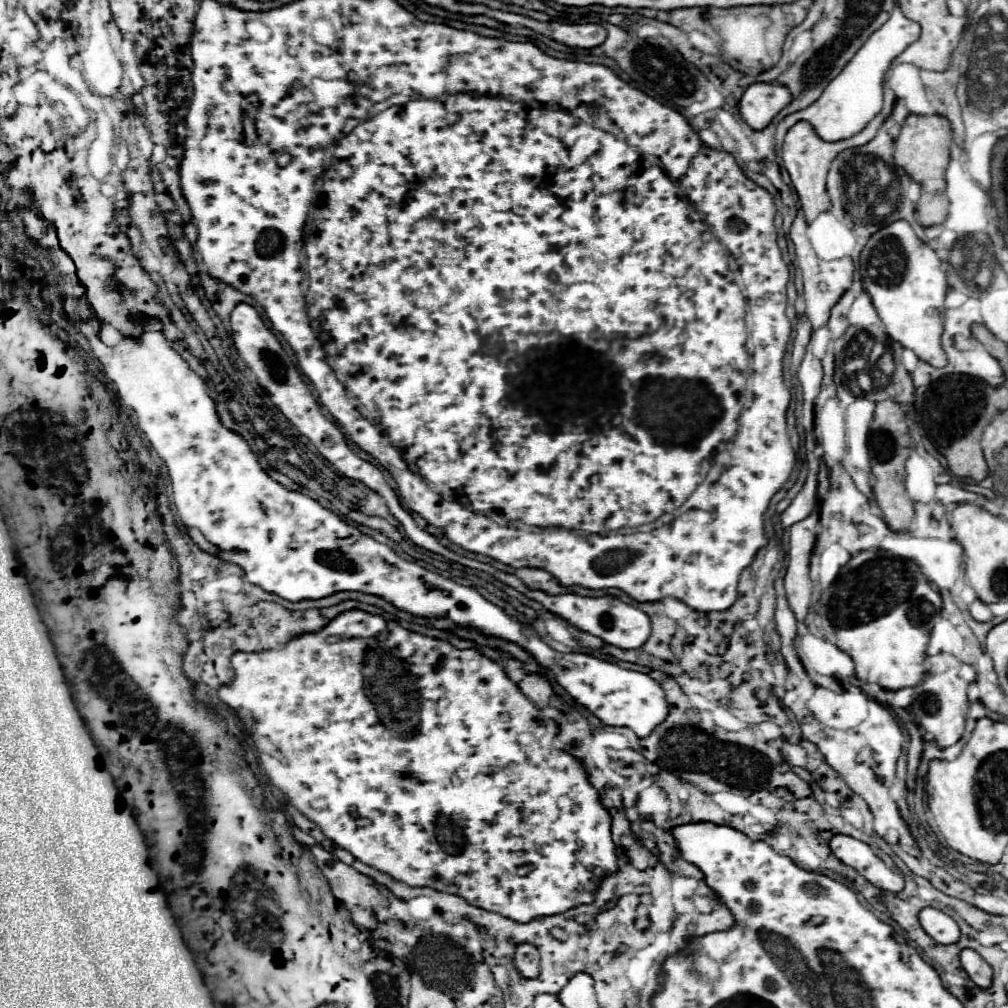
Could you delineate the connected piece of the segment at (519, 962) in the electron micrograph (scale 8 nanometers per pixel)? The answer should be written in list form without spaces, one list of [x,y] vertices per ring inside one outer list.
[[[523,943],[515,951],[515,965],[523,973],[523,977],[537,977],[539,973],[539,953],[533,945]]]

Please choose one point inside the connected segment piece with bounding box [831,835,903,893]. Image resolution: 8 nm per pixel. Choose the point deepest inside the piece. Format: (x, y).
(856, 854)

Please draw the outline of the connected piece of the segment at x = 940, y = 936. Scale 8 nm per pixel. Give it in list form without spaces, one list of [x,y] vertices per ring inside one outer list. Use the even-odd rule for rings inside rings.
[[[933,907],[921,909],[919,921],[921,921],[921,927],[925,929],[925,933],[941,945],[953,945],[961,939],[959,925],[947,913],[943,913],[939,909],[933,909]]]

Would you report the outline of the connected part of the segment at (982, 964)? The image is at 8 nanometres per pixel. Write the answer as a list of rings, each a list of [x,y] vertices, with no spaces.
[[[963,949],[961,951],[961,963],[963,963],[963,969],[967,971],[969,979],[981,987],[981,989],[989,989],[991,987],[991,981],[993,981],[993,969],[991,965],[973,949]]]

